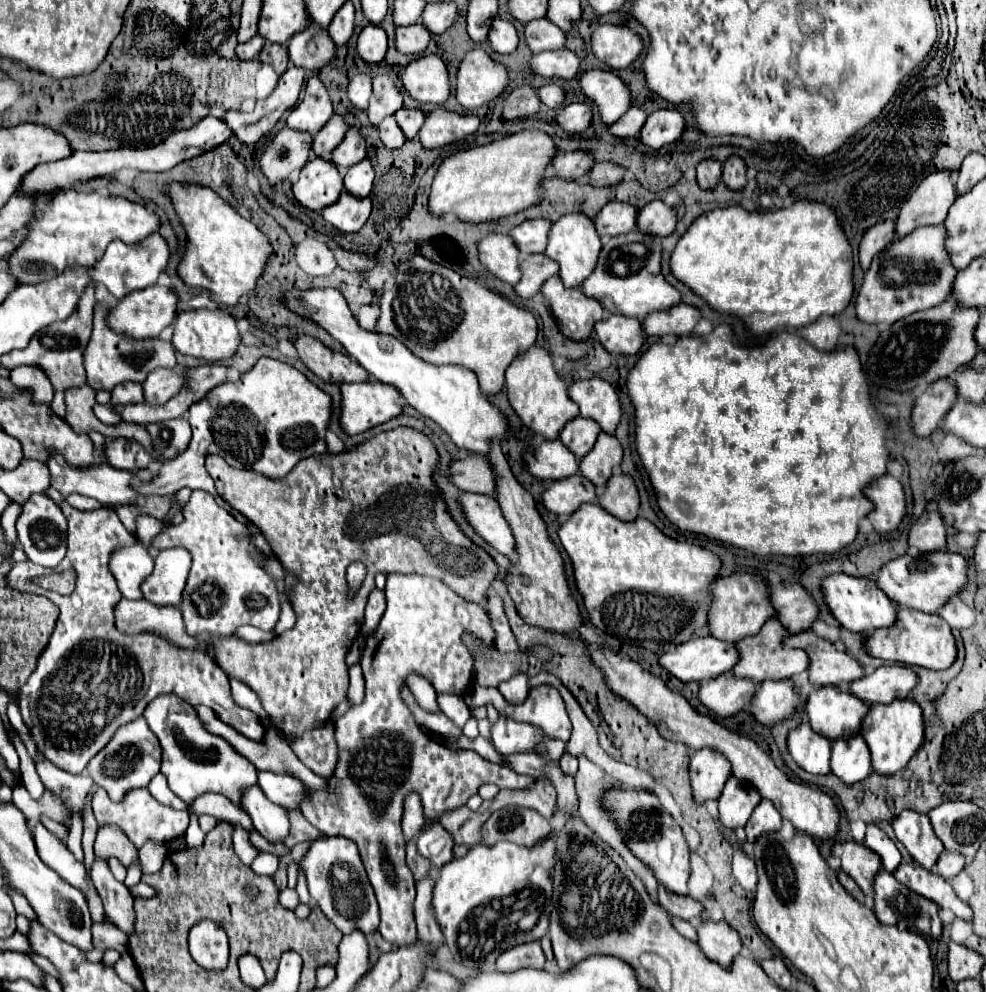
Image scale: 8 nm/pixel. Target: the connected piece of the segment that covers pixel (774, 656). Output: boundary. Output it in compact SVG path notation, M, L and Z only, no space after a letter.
M773 617L773 619L765 621L765 625L761 627L761 631L757 635L737 641L737 649L739 649L741 657L739 657L739 663L733 667L733 675L747 677L747 679L761 683L767 679L787 679L797 673L807 671L809 663L811 663L809 655L803 649L791 649L791 647L783 645L783 639L787 635L789 635L789 631L783 627L783 623Z

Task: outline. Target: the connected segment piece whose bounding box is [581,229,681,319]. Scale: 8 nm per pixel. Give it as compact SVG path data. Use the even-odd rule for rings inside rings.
M639 229L627 233L627 235L617 235L617 237L609 237L603 241L603 251L599 255L599 261L597 261L597 267L595 267L595 273L591 273L591 277L587 277L587 281L583 281L581 285L583 293L589 293L591 297L595 297L603 307L605 311L611 311L611 313L621 313L621 315L627 315L627 317L637 317L637 319L643 319L645 315L653 313L653 311L661 311L661 309L671 309L673 305L677 305L681 301L681 293L671 285L667 283L667 279L663 277L661 273L661 239L655 237L655 235L649 235L649 233L643 233ZM631 241L641 241L647 245L649 249L649 257L645 261L645 265L635 273L635 275L629 275L629 277L619 277L615 273L611 273L607 269L607 261L609 261L609 253L623 245L623 243L631 243Z

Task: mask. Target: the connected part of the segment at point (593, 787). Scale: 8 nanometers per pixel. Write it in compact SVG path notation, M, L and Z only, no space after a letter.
M579 755L579 769L577 769L577 773L575 773L575 787L577 787L577 795L579 795L579 815L581 815L583 823L585 823L589 829L593 829L607 845L611 845L611 847L623 857L623 861L629 865L629 869L645 883L645 889L647 889L649 897L651 897L653 901L657 901L657 881L655 881L655 873L653 873L639 857L635 857L635 855L631 853L631 849L629 849L629 847L625 845L625 841L623 841L623 835L621 835L619 825L617 825L615 821L611 821L611 813L607 813L607 809L603 809L603 807L605 807L603 801L605 801L607 791L611 791L611 789L615 789L615 787L621 787L621 783L619 783L617 779L609 777L599 765L595 765L593 761L589 761L585 755Z

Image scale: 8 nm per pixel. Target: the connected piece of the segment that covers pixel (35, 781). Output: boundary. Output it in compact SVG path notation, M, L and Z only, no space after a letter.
M14 730L12 744L15 749L17 749L17 753L19 753L19 757L21 757L21 783L25 785L25 789L33 795L33 799L39 799L41 797L41 793L43 793L43 781L39 779L39 775L37 775L37 771L35 771L35 765L33 765L33 761L29 759L29 755L27 755L27 751L25 751L25 747L23 747L23 743L21 743L21 739L19 739L19 735L17 735L17 731Z

